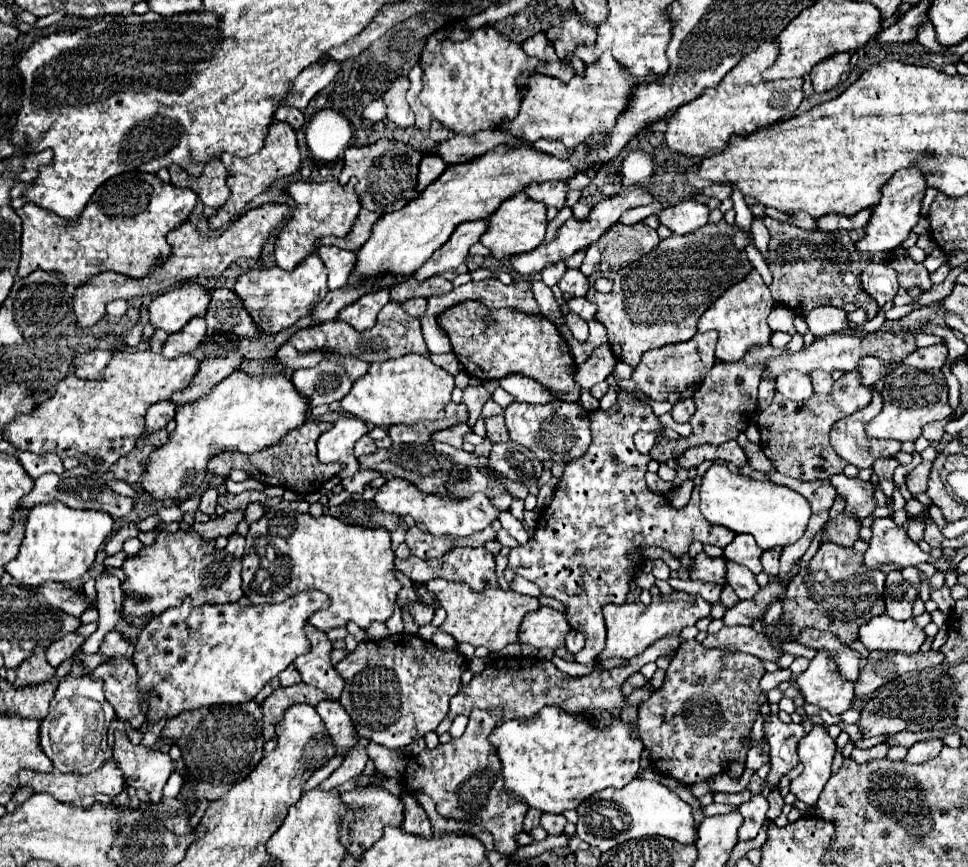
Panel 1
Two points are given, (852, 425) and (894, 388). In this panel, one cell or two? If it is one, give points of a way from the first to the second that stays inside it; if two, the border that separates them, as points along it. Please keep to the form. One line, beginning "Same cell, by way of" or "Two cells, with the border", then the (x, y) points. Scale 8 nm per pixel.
Two cells, with the border (881, 394), (884, 400), (883, 409), (878, 416), (875, 416), (866, 425), (867, 434), (876, 439), (890, 439), (902, 443)

